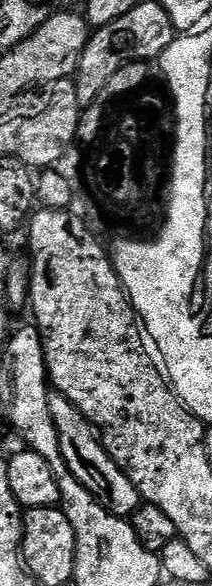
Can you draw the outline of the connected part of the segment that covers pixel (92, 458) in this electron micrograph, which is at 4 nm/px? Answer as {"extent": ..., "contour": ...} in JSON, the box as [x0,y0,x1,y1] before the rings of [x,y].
{"extent":[49,393,143,519],"contour":[[[50,393],[49,403],[51,416],[55,420],[55,432],[59,436],[59,452],[63,452],[63,460],[71,476],[75,476],[75,480],[79,480],[79,484],[83,484],[87,492],[95,495],[103,508],[107,508],[115,516],[128,519],[143,504],[141,493],[137,491],[135,484],[131,484],[119,464],[115,464],[115,460],[105,451],[104,444],[87,416],[83,416],[83,412],[79,412],[79,408],[75,408],[75,404],[67,400],[67,396]]]}

